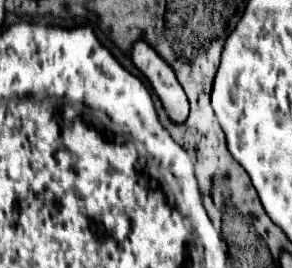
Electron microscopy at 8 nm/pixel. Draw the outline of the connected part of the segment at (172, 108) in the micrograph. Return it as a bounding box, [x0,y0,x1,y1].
[132,40,188,124]

